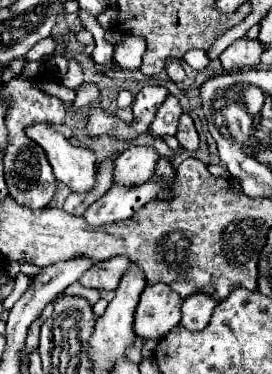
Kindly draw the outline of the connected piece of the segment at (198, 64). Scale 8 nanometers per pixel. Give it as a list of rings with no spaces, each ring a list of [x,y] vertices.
[[[189,50],[185,56],[183,56],[183,60],[193,68],[193,70],[203,70],[203,68],[207,68],[213,60],[209,58],[209,54],[207,52],[203,52],[203,50]]]

